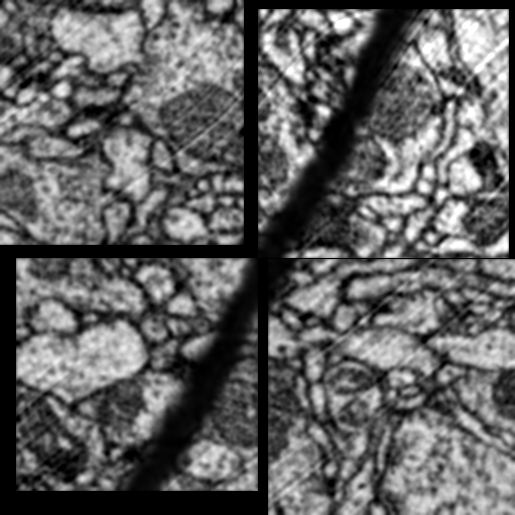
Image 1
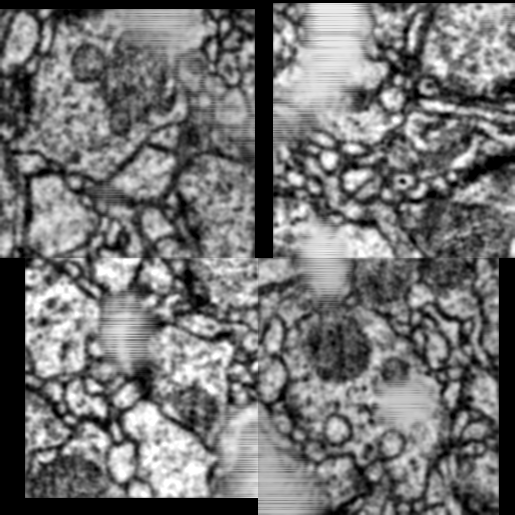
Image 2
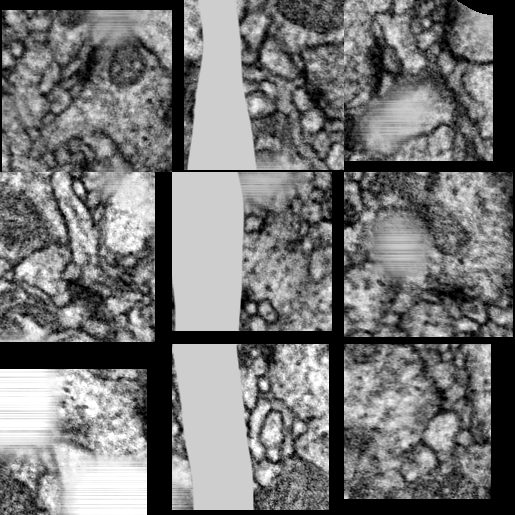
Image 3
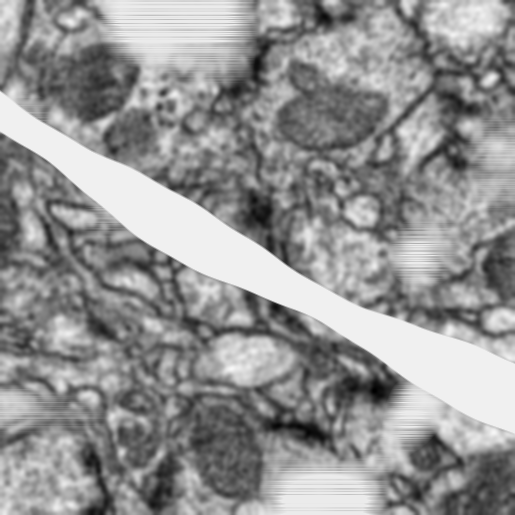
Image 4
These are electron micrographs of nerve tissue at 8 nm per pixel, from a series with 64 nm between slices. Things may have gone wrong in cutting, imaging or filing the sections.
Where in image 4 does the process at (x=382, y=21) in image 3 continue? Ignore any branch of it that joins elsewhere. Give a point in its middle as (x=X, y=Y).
(x=472, y=129)

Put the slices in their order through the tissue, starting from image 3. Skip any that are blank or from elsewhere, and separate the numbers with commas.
3, 2, 4, 1

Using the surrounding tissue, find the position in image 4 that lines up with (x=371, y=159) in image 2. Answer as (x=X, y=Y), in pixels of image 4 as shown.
(x=150, y=377)

